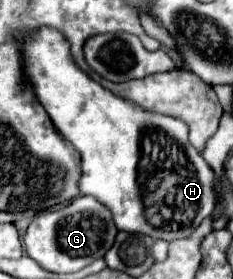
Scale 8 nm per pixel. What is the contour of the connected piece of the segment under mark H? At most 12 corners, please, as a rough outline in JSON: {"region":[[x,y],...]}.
{"region":[[56,29],[24,75],[80,151],[80,195],[174,241],[216,207],[188,127],[92,81]]}

